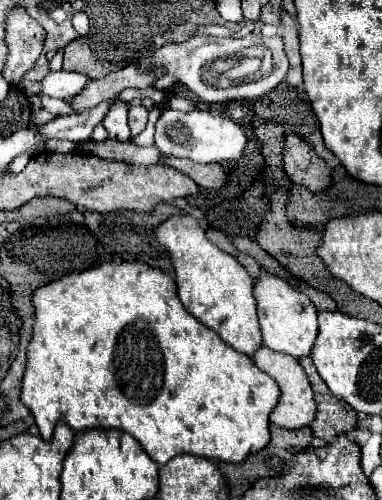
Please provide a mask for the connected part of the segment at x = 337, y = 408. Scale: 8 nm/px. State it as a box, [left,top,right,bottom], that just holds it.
[298,356,356,442]

